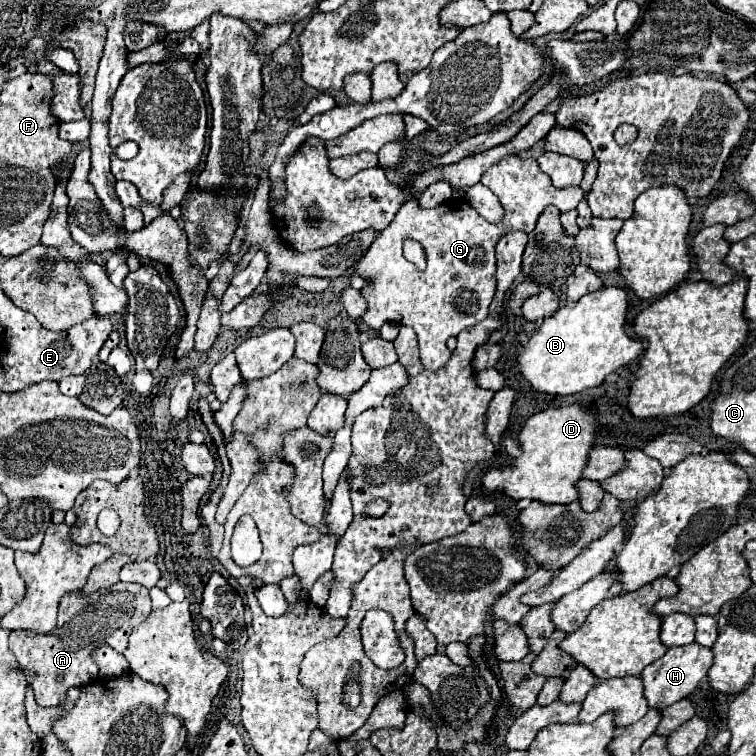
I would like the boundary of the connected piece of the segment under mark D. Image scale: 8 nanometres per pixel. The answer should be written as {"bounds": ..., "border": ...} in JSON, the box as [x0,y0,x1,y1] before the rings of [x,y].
{"bounds":[482,405,598,503],"border":[[[582,405],[548,407],[532,415],[524,429],[520,431],[522,457],[514,459],[510,465],[492,467],[482,477],[482,487],[490,493],[504,493],[512,499],[538,499],[542,503],[572,503],[578,501],[576,481],[582,479],[584,465],[588,463],[588,453],[594,447],[598,431],[598,419],[588,413]]]}

